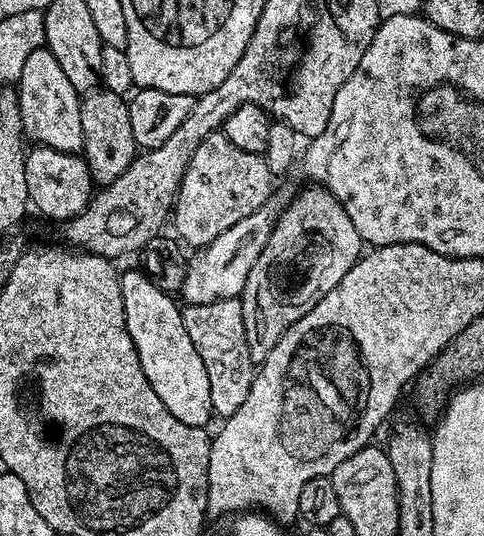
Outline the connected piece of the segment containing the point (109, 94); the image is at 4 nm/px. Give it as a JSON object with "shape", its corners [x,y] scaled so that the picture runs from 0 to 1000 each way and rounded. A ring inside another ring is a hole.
{"shape":[[[196,164],[167,177],[161,200],[169,241],[167,285],[186,315],[186,330],[205,349],[229,347],[273,306],[289,280],[273,254],[269,192],[250,175],[217,164]]]}

